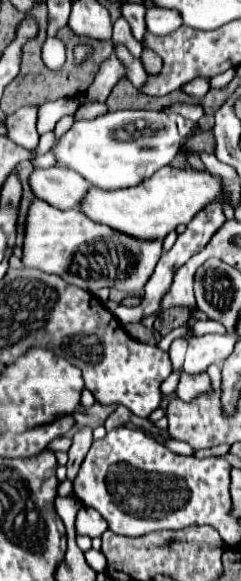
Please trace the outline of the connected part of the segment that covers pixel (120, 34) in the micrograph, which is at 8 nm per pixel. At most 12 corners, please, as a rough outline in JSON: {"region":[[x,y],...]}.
{"region":[[124,17],[114,23],[112,41],[124,43],[140,57],[142,45],[134,41]]}

